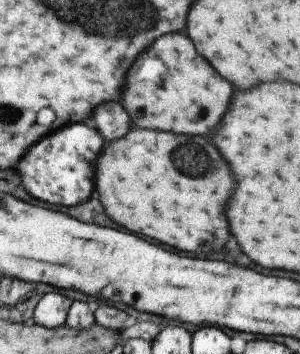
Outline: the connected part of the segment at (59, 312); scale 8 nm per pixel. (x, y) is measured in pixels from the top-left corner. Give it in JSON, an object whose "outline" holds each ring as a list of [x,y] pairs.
{"outline":[[[48,293],[39,299],[33,313],[33,320],[45,328],[59,328],[67,323],[67,315],[72,305],[72,299],[62,293]]]}

